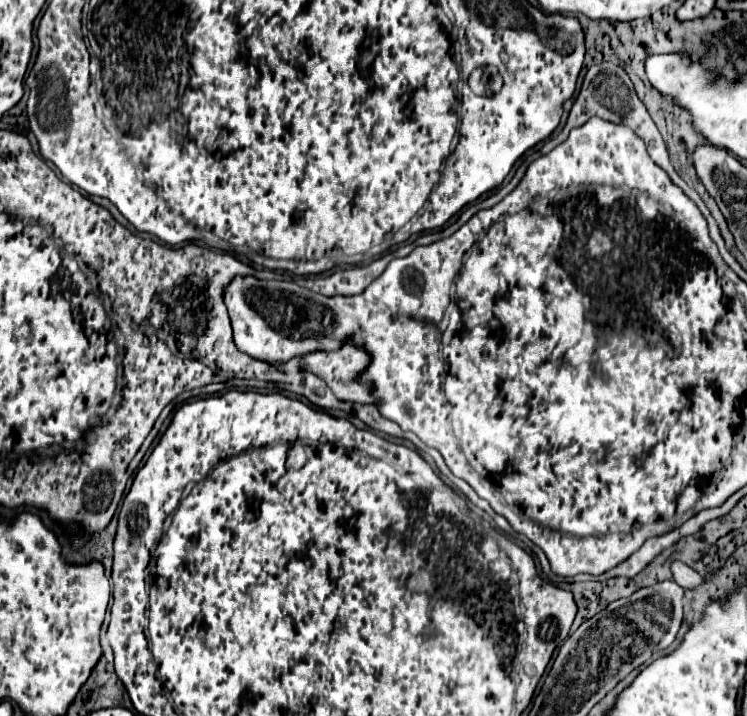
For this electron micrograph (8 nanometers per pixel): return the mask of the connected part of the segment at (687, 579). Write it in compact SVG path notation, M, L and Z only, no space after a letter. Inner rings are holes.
M678 560L672 562L672 574L674 574L674 582L678 586L682 586L682 588L696 588L696 586L706 582L704 574L692 570L690 566L686 566L686 564L678 562Z

